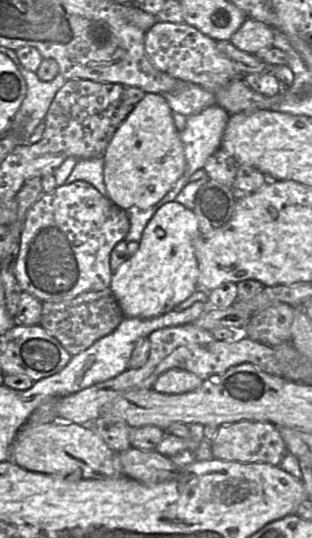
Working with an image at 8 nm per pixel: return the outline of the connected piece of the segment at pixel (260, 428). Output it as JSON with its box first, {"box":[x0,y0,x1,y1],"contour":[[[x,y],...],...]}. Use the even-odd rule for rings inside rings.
{"box":[211,421,287,466],"contour":[[[239,421],[217,427],[217,432],[211,440],[213,458],[241,463],[267,463],[279,466],[287,453],[285,443],[278,427],[268,422]]]}

